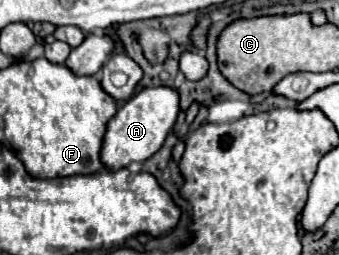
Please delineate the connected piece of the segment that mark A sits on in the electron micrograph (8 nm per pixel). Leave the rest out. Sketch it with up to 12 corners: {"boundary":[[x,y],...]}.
{"boundary":[[144,87],[110,119],[100,153],[110,171],[152,157],[180,97]]}

